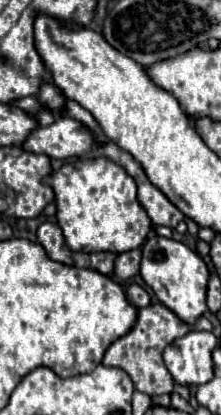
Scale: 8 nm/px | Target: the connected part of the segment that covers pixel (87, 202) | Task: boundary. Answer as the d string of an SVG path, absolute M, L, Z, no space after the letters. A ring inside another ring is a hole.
M84 158L76 164L64 164L60 170L52 172L48 178L44 178L46 184L52 186L56 196L56 216L60 218L60 228L64 232L66 244L74 252L128 252L134 248L140 248L152 228L150 216L140 206L136 198L136 182L134 178L116 162L106 158Z

